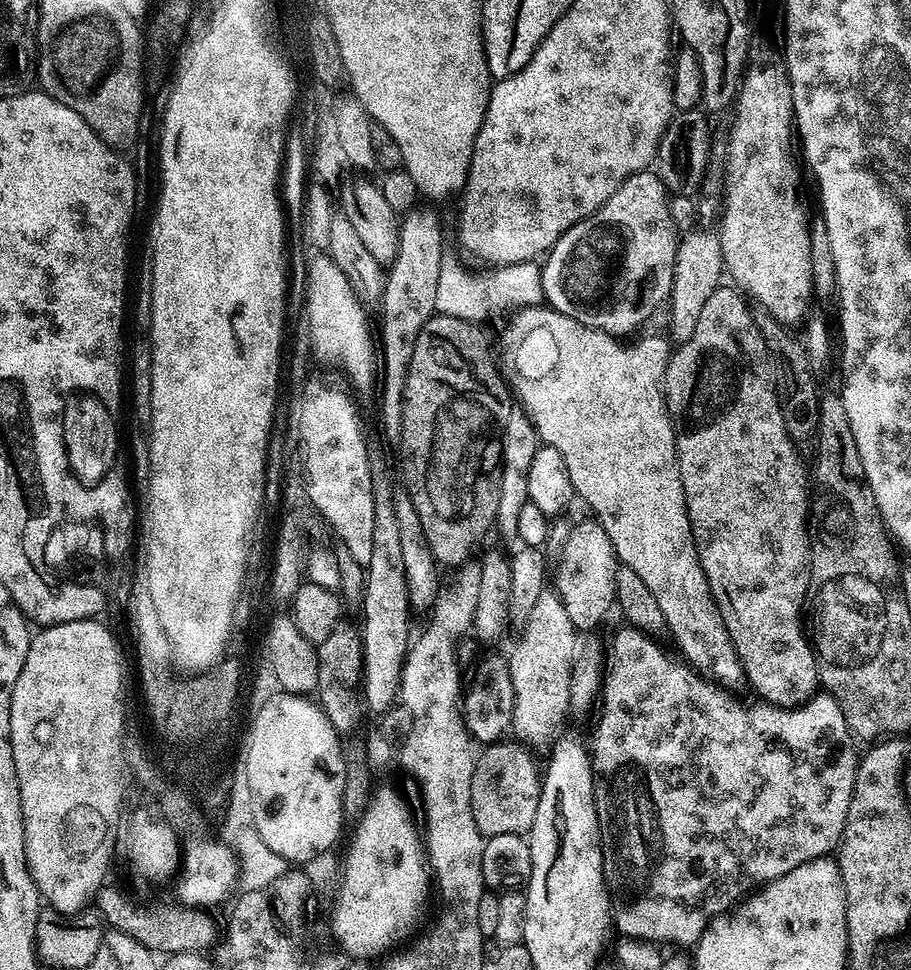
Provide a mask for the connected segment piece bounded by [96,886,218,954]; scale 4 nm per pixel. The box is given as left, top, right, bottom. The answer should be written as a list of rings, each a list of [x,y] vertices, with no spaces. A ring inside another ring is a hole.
[[[105,886],[97,893],[98,906],[103,921],[109,926],[136,938],[150,950],[160,950],[169,954],[178,952],[207,953],[217,943],[216,920],[211,911],[200,906],[180,906],[184,908],[147,908],[144,904],[135,904],[126,893],[111,886]]]

